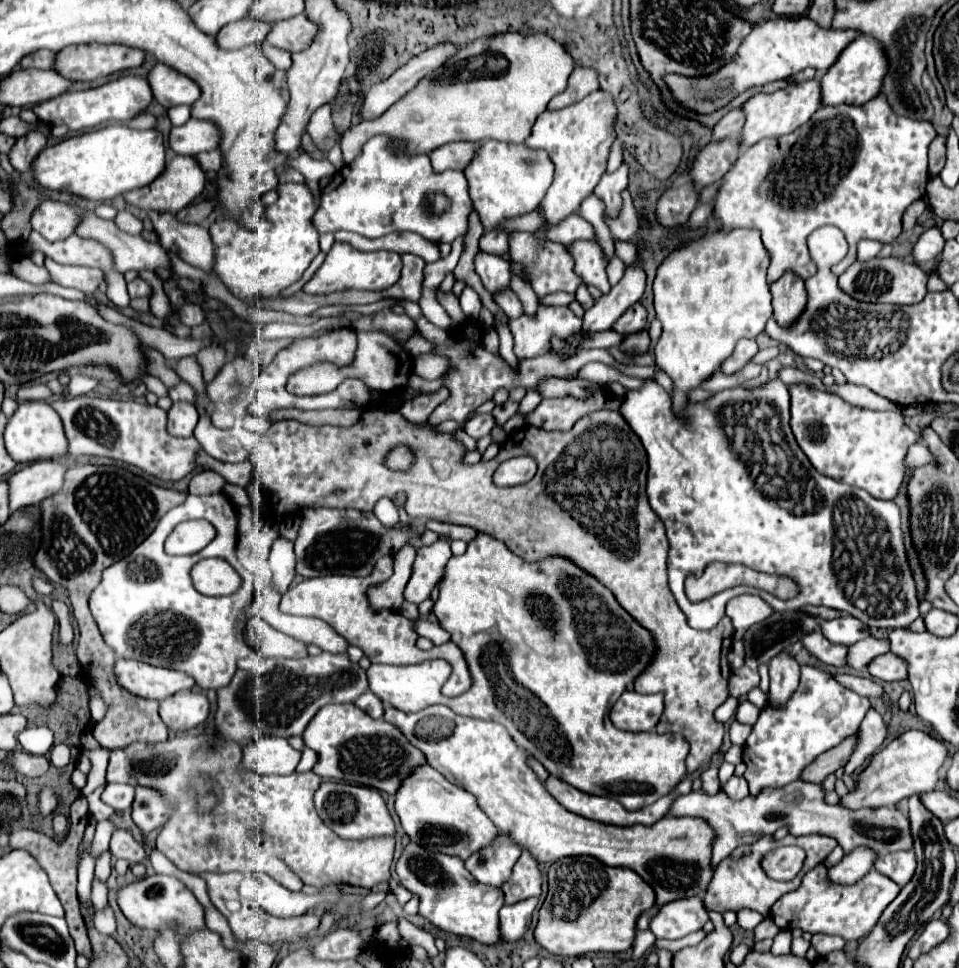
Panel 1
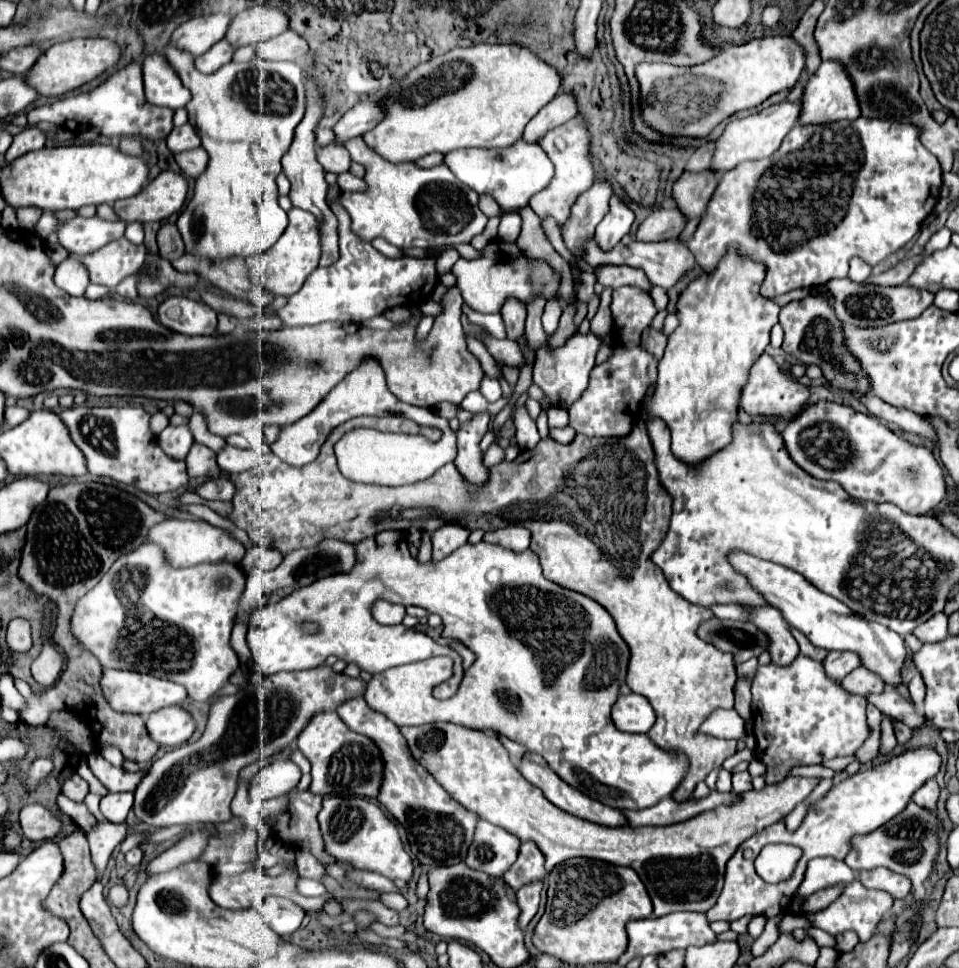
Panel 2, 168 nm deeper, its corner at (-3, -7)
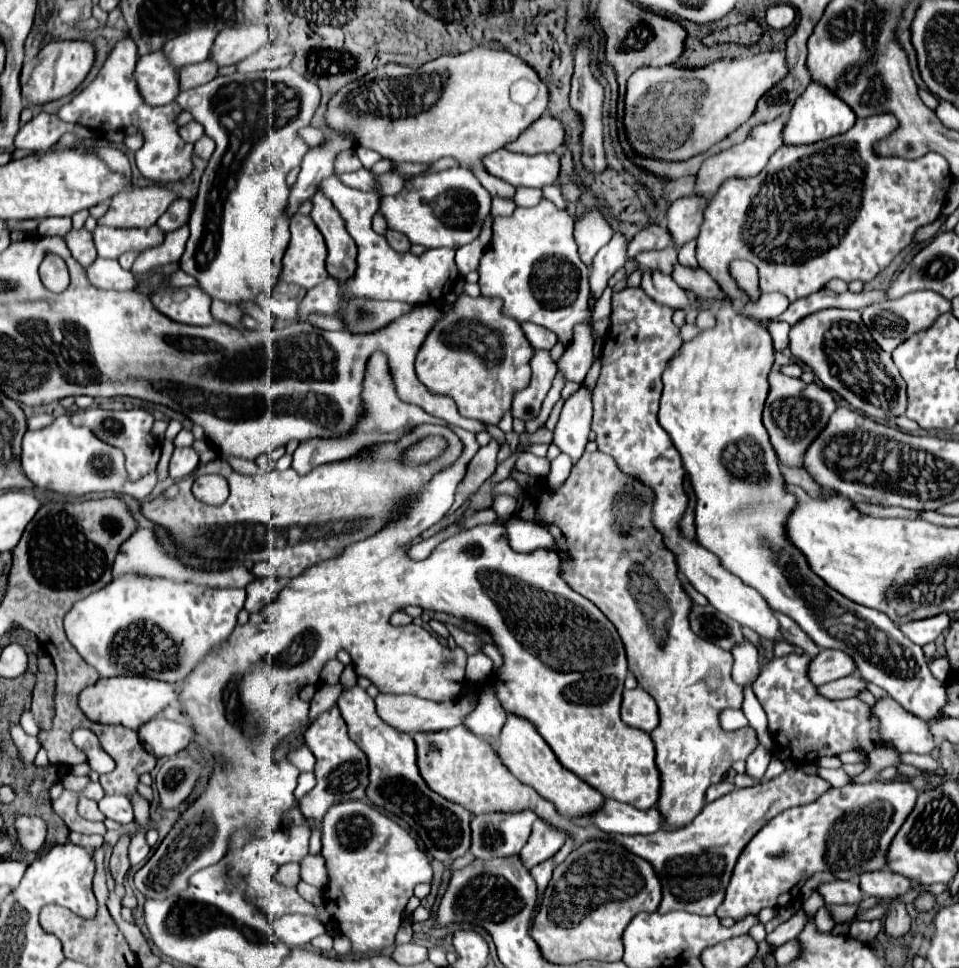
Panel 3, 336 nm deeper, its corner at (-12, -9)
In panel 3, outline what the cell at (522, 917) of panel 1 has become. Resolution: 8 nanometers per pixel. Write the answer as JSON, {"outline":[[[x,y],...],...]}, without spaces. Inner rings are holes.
{"outline":[[[568,837],[566,839],[566,847],[562,847],[562,851],[558,851],[558,855],[554,855],[554,859],[548,859],[546,863],[540,863],[538,867],[530,869],[530,875],[532,875],[532,879],[536,881],[536,887],[538,887],[538,895],[544,893],[546,885],[552,879],[552,871],[570,855],[570,851],[572,851],[572,839]]]}

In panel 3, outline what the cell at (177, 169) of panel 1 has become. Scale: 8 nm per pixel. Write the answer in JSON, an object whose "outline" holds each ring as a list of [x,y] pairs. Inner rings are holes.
{"outline":[[[150,185],[134,187],[126,195],[116,195],[108,213],[98,223],[108,227],[152,227],[160,215],[178,199],[178,193],[170,187]]]}

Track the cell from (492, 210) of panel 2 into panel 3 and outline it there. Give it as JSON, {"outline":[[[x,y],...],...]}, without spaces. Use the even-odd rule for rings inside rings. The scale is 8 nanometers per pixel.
{"outline":[[[474,47],[460,55],[442,55],[418,69],[404,65],[386,65],[372,71],[370,75],[366,75],[366,79],[344,87],[332,97],[326,111],[326,123],[332,129],[354,133],[358,145],[372,149],[396,163],[434,163],[442,157],[456,157],[464,167],[474,171],[492,197],[514,199],[515,187],[486,173],[484,167],[478,167],[478,159],[516,141],[520,133],[524,133],[538,117],[546,113],[548,103],[550,91],[528,63],[524,63],[510,51]]]}

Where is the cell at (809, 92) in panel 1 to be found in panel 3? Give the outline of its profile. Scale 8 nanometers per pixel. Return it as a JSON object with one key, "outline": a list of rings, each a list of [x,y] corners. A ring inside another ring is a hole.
{"outline":[[[776,117],[774,121],[768,121],[768,123],[760,123],[756,125],[748,137],[740,143],[740,145],[734,145],[726,151],[720,151],[718,155],[712,155],[708,157],[700,171],[698,171],[698,181],[696,181],[696,193],[700,193],[702,197],[708,197],[712,199],[714,193],[718,191],[718,187],[728,179],[728,177],[752,177],[752,175],[758,175],[768,159],[774,155],[774,151],[778,147],[782,147],[782,131],[784,131],[784,125],[786,125],[786,119],[784,117]]]}

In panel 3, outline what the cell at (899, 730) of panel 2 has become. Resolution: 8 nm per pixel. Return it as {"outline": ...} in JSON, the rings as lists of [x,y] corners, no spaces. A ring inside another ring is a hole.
{"outline":[[[894,699],[876,701],[872,711],[880,719],[882,739],[892,741],[900,753],[930,753],[934,749],[936,743],[928,725],[900,707]]]}

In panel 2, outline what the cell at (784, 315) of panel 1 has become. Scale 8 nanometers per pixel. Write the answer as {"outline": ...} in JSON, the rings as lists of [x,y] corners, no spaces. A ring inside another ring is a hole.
{"outline":[[[805,297],[801,301],[791,301],[781,309],[779,323],[785,331],[783,351],[799,359],[803,365],[817,365],[823,371],[823,377],[833,389],[847,391],[851,395],[855,393],[873,393],[873,387],[869,385],[869,377],[861,373],[861,365],[857,365],[857,359],[847,353],[845,349],[845,333],[843,323],[837,319],[835,309],[823,299],[823,297]]]}

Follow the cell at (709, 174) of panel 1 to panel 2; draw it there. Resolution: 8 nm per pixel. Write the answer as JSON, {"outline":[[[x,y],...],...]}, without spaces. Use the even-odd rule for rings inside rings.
{"outline":[[[709,169],[701,173],[683,173],[675,181],[671,195],[677,201],[677,209],[689,221],[703,215],[715,187],[717,187],[717,175]]]}

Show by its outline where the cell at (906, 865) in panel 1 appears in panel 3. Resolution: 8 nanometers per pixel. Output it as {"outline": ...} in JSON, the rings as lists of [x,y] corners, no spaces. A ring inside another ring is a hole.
{"outline":[[[882,869],[882,871],[872,871],[872,873],[862,873],[860,889],[868,897],[894,899],[894,897],[908,893],[912,889],[912,883],[904,875]]]}

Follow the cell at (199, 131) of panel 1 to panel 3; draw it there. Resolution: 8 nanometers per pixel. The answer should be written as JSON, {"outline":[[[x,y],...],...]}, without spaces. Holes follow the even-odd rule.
{"outline":[[[190,121],[188,125],[182,125],[182,127],[180,127],[180,137],[182,137],[186,143],[196,143],[202,135],[204,135],[204,129],[202,129],[202,125],[196,123],[196,121]]]}

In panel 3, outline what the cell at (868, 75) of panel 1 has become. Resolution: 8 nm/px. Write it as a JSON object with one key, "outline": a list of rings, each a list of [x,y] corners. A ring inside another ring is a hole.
{"outline":[[[812,81],[808,85],[808,89],[798,97],[798,101],[790,113],[790,119],[786,121],[784,143],[802,145],[802,143],[814,143],[814,141],[822,141],[822,139],[830,139],[834,135],[846,133],[854,123],[856,123],[856,115],[850,109],[850,105],[842,103],[842,99],[838,99],[838,95],[834,95],[834,91],[830,91],[822,83]]]}

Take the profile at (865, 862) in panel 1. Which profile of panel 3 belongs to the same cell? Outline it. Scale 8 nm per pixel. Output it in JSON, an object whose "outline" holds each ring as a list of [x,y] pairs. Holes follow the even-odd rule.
{"outline":[[[800,909],[800,911],[796,911],[786,923],[778,925],[778,927],[766,937],[766,941],[768,941],[772,947],[778,947],[778,945],[782,945],[782,943],[786,943],[786,941],[790,941],[790,939],[796,939],[796,937],[802,933],[802,929],[804,929],[804,925],[806,925],[808,921],[810,921],[810,917],[806,915],[804,909]]]}

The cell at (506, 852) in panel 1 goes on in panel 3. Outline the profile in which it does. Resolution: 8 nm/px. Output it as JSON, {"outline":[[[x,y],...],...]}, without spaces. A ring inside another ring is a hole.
{"outline":[[[532,811],[514,815],[488,813],[472,819],[472,847],[470,853],[476,859],[506,859],[520,853],[526,845],[532,823],[538,817]]]}

